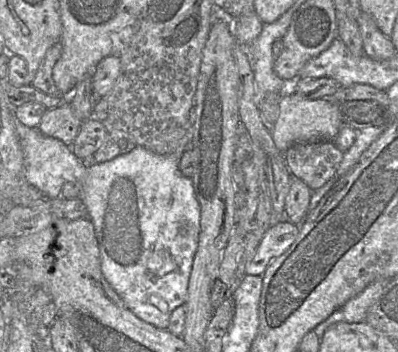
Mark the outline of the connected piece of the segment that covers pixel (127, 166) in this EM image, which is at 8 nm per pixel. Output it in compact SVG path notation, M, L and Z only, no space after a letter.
M18 120L16 130L24 157L26 181L48 199L61 197L62 187L67 182L82 185L81 201L94 227L105 280L137 318L158 329L167 330L172 312L187 301L201 233L201 207L192 179L183 176L179 170L181 155L159 155L136 145L128 153L86 167L71 147L57 138L44 135L39 127L28 127Z

